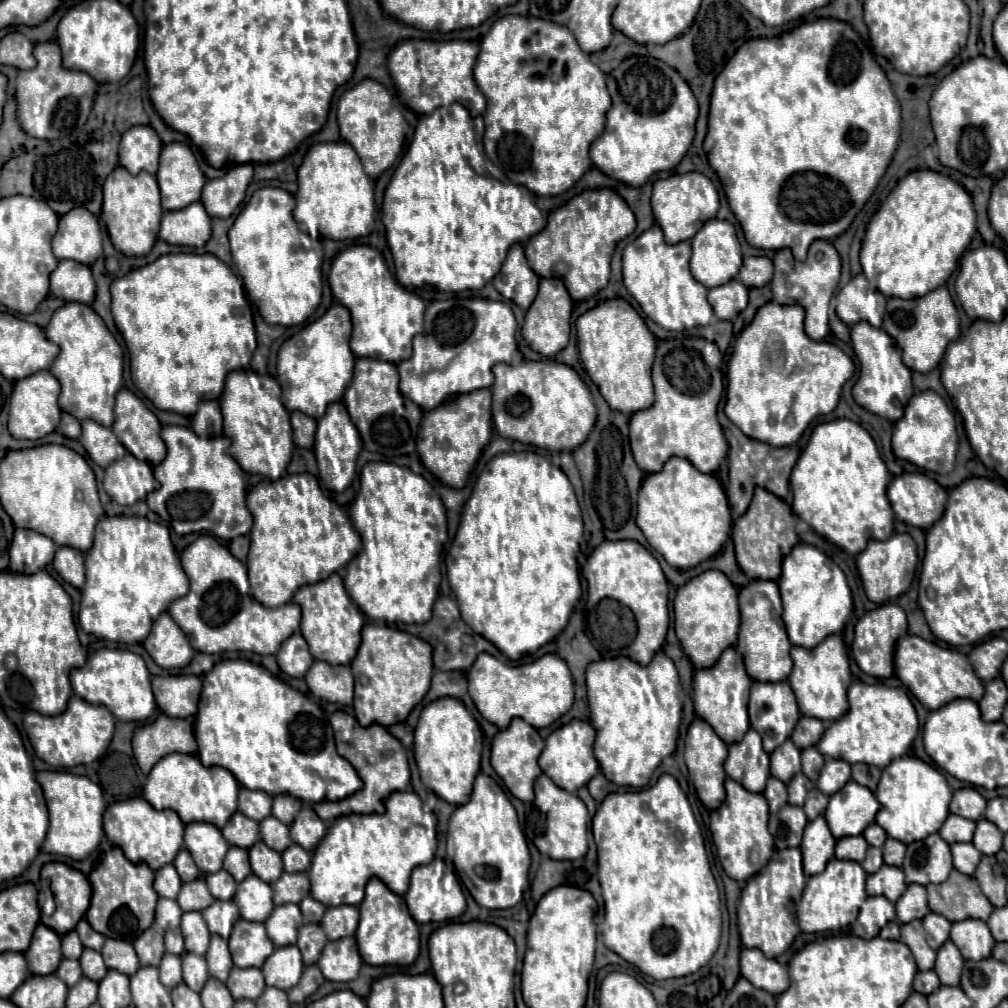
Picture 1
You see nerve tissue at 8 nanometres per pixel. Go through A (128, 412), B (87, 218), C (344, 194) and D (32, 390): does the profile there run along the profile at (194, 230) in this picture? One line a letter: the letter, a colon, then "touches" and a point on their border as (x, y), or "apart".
A: apart
B: apart
C: apart
D: apart

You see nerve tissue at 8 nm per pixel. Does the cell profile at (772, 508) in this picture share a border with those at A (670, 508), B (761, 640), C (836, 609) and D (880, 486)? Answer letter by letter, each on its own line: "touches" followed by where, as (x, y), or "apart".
A: touches (731, 527)
B: touches (762, 579)
C: touches (783, 559)
D: touches (793, 511)

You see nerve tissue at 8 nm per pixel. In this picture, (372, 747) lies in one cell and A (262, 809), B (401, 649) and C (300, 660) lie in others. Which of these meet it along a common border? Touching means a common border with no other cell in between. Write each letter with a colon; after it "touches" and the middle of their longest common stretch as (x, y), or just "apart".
A: apart
B: touches (366, 726)
C: apart

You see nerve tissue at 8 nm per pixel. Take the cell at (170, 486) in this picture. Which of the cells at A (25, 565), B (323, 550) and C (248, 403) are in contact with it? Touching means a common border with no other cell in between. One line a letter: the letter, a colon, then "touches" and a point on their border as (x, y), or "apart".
A: apart
B: touches (249, 510)
C: touches (233, 456)

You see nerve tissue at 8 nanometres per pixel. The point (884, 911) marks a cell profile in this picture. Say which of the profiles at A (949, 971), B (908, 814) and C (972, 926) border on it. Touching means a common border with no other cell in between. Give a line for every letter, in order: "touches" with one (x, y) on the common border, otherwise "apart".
A: apart
B: apart
C: apart

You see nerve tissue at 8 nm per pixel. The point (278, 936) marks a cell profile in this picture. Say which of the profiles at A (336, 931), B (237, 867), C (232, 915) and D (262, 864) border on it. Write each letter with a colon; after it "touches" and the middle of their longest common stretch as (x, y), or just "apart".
A: apart
B: apart
C: apart
D: apart

